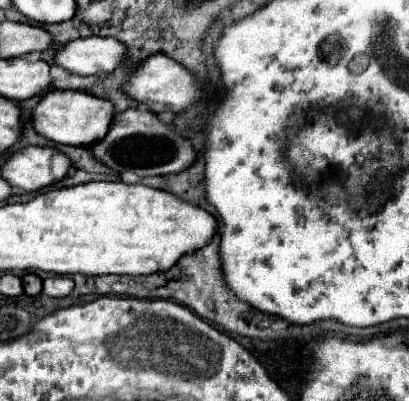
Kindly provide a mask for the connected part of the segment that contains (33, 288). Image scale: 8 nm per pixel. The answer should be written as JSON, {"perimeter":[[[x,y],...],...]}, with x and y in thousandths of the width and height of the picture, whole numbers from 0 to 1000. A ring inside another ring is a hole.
{"perimeter":[[[83,681],[59,686],[54,706],[59,706],[59,731],[64,736],[93,736],[103,726],[103,696],[93,686],[83,686]]]}

